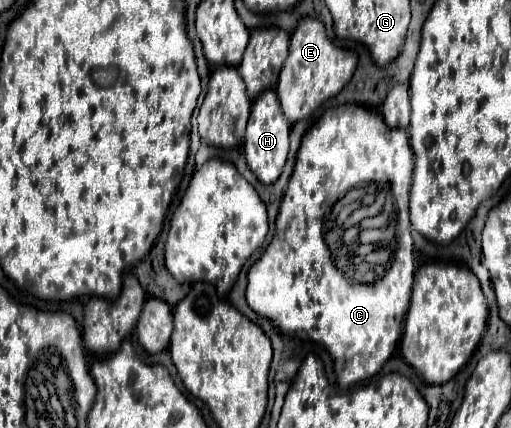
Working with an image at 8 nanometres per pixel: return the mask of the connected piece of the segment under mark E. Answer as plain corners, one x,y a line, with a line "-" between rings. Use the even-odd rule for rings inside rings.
304,17
292,33
290,55
284,61
278,89
276,89
286,121
290,125
298,123
300,119
308,117
316,107
320,107
326,99
334,97
350,81
356,69
356,63
358,63
358,57
354,51
334,47
334,43
326,37
324,23
312,17

